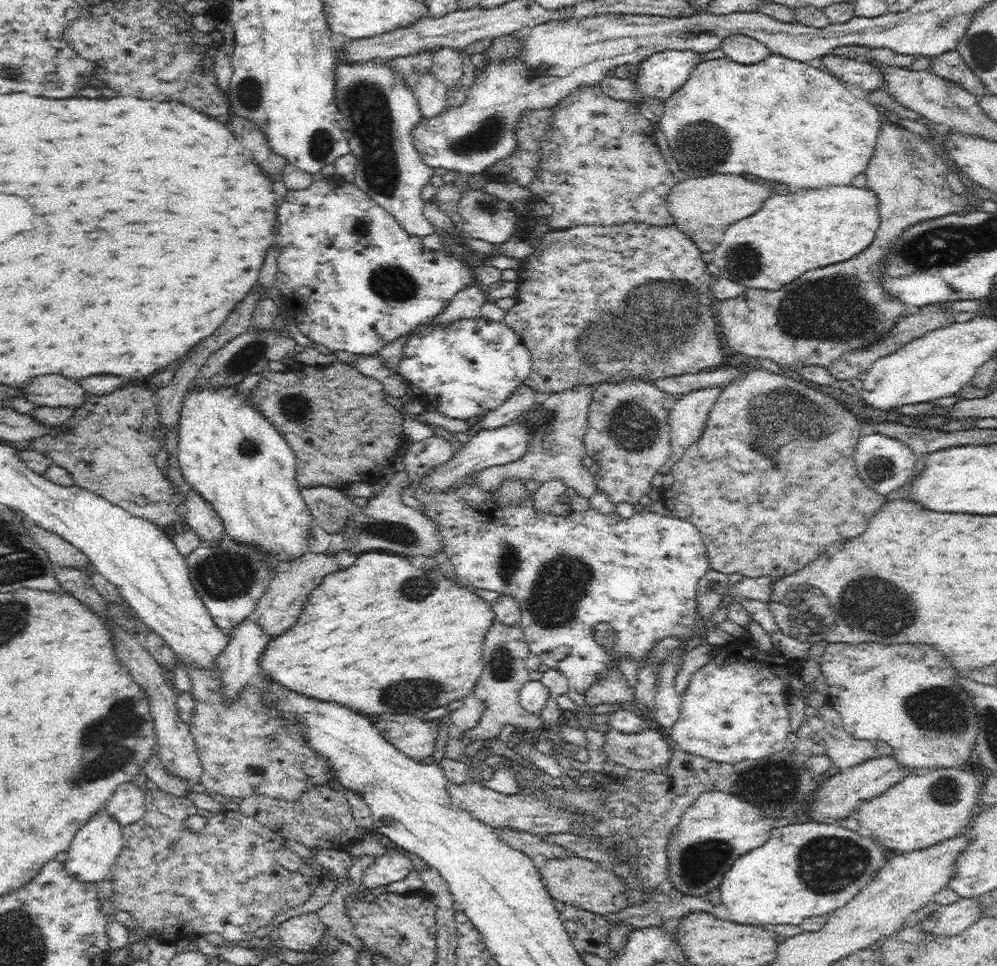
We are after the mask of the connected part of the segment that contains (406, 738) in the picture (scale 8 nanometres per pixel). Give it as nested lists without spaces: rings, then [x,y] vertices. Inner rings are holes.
[[[387,714],[375,726],[406,756],[421,761],[431,756],[442,721],[428,721],[412,714]]]

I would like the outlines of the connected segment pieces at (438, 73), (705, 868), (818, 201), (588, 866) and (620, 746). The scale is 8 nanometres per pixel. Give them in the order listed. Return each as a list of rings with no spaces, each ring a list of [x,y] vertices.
[[[440,47],[432,52],[431,73],[448,88],[459,86],[462,71],[460,50]]]
[[[712,790],[700,795],[684,812],[668,836],[667,855],[671,885],[680,892],[706,895],[722,882],[728,868],[748,850],[762,846],[776,824],[758,806],[740,795]]]
[[[826,186],[826,188],[822,188],[822,190],[800,190],[800,192],[796,192],[796,194],[786,194],[786,196],[774,195],[764,202],[760,210],[728,226],[728,229],[723,234],[723,239],[714,250],[712,263],[718,266],[720,277],[738,282],[738,284],[746,289],[778,290],[784,285],[787,285],[790,281],[794,281],[798,276],[802,276],[806,270],[814,270],[814,268],[820,268],[820,266],[828,266],[828,264],[834,264],[834,262],[842,262],[842,260],[848,260],[848,258],[860,254],[864,248],[868,248],[868,246],[872,244],[872,238],[876,237],[876,230],[878,230],[878,228],[880,228],[878,197],[876,197],[876,193],[866,188],[854,188],[854,186]]]
[[[576,855],[558,859],[550,858],[538,871],[547,891],[556,902],[561,901],[605,916],[620,912],[628,906],[624,879],[610,868],[605,869],[594,861]]]
[[[607,727],[604,752],[614,762],[634,770],[662,770],[669,762],[673,745],[657,729],[622,734]]]

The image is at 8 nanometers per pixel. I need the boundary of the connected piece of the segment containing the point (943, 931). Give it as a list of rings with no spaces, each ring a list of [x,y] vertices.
[[[960,897],[958,902],[949,905],[932,900],[918,910],[920,929],[934,936],[956,936],[977,922],[981,906],[978,897]]]

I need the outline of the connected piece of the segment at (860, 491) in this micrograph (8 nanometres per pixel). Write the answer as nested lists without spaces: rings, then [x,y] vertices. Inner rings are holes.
[[[745,368],[742,376],[725,386],[715,400],[708,422],[704,426],[704,432],[700,434],[696,444],[692,444],[682,456],[682,460],[676,461],[663,475],[663,485],[660,488],[661,500],[668,508],[670,516],[686,519],[700,531],[708,559],[710,559],[710,568],[727,575],[737,572],[748,578],[764,576],[781,578],[794,574],[826,552],[832,543],[845,541],[850,536],[860,536],[866,530],[868,520],[889,499],[885,495],[878,494],[874,489],[868,488],[859,478],[855,467],[855,449],[864,429],[858,424],[860,424],[858,417],[850,413],[832,396],[816,391],[782,374],[775,374],[762,368]]]

